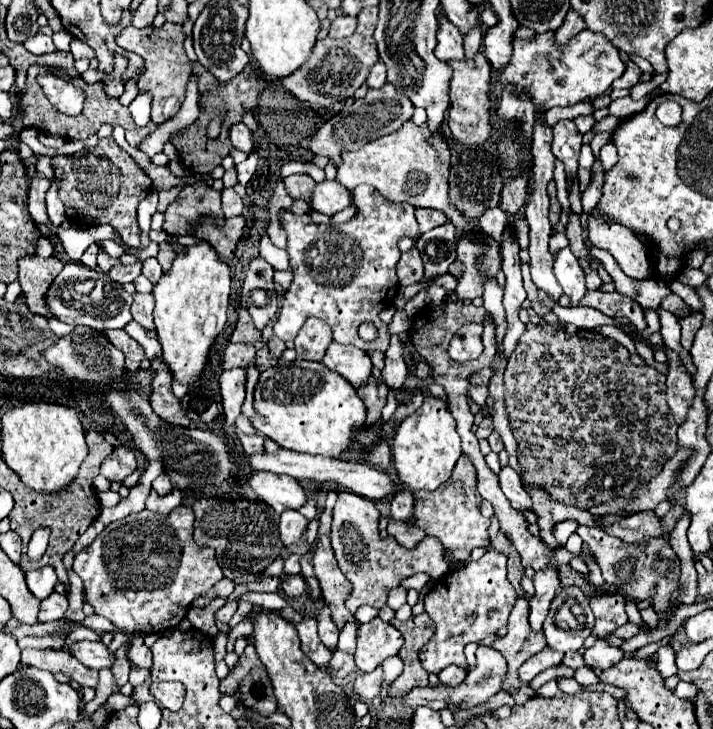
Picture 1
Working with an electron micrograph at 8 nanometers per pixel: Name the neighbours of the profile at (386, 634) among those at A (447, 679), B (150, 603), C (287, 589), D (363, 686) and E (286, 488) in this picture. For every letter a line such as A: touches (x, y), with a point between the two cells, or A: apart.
A: apart
B: apart
C: apart
D: touches (370, 671)
E: apart

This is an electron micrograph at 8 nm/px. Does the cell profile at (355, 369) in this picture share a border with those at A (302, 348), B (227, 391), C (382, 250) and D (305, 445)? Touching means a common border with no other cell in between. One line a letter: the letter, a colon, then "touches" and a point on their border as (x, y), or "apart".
A: touches (325, 351)
B: apart
C: touches (349, 345)
D: touches (338, 374)

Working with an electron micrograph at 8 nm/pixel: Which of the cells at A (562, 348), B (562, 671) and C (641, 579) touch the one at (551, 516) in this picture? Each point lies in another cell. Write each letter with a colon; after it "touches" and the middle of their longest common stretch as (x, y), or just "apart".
A: touches (551, 496)
B: apart
C: touches (588, 524)

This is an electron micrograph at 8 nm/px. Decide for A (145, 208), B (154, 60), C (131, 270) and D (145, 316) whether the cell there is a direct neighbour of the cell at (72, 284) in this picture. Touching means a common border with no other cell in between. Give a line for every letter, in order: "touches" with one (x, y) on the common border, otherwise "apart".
A: apart
B: apart
C: touches (114, 279)
D: touches (130, 307)

